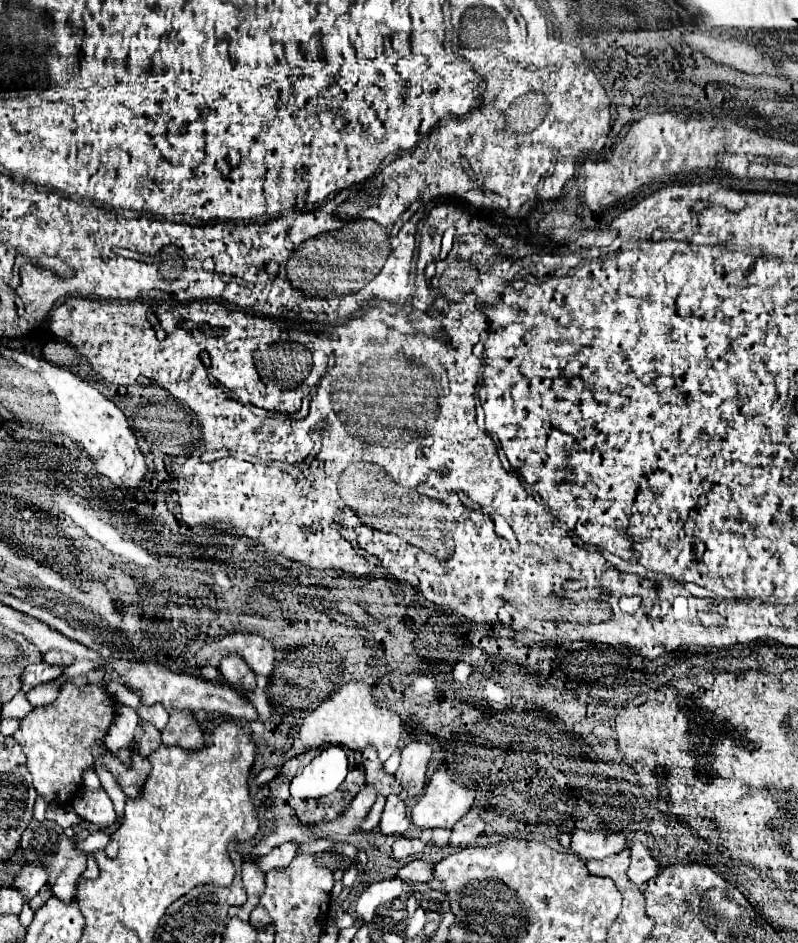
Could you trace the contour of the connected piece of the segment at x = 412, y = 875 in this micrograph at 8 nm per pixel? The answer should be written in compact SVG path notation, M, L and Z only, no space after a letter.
M418 859L404 865L398 871L398 879L406 881L406 883L424 883L424 881L430 881L430 877L432 877L432 865L418 861Z

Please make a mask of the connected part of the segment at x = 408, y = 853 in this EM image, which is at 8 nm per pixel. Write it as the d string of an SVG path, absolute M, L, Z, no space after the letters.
M404 837L404 839L398 839L394 845L392 845L392 857L396 861L406 861L418 853L422 853L426 847L424 841L416 839L416 837Z

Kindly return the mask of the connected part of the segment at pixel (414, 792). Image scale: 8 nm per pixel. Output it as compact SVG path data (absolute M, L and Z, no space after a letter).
M408 743L402 749L402 761L396 771L396 779L408 797L418 797L426 783L426 767L432 757L432 747L428 743Z

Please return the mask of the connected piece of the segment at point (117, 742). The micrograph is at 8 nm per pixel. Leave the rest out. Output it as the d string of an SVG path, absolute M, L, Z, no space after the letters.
M118 705L114 725L110 727L110 731L106 735L108 749L118 751L118 749L130 747L134 741L134 729L138 723L140 723L140 715L136 709L126 707L126 705Z

